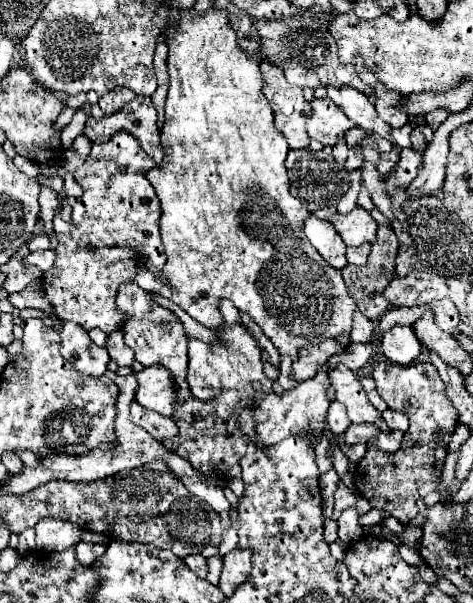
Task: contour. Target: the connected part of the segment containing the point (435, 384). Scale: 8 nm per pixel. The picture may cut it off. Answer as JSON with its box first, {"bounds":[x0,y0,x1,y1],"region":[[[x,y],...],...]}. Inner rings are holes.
{"bounds":[353,361,457,525],"region":[[[389,361],[377,363],[371,371],[379,397],[391,411],[405,413],[409,417],[409,429],[403,435],[401,447],[395,453],[385,453],[375,445],[375,439],[367,441],[365,457],[355,465],[353,481],[357,493],[365,497],[371,507],[389,511],[399,523],[407,525],[417,517],[417,489],[427,481],[437,481],[447,457],[447,445],[457,427],[457,409],[445,395],[445,385],[431,363],[395,365]]]}

